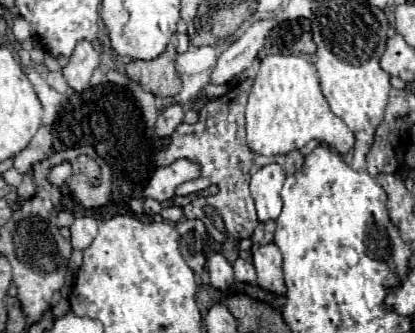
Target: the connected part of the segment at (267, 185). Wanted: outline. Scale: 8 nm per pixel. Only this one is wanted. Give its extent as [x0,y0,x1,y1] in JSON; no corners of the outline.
[251,163,285,221]

